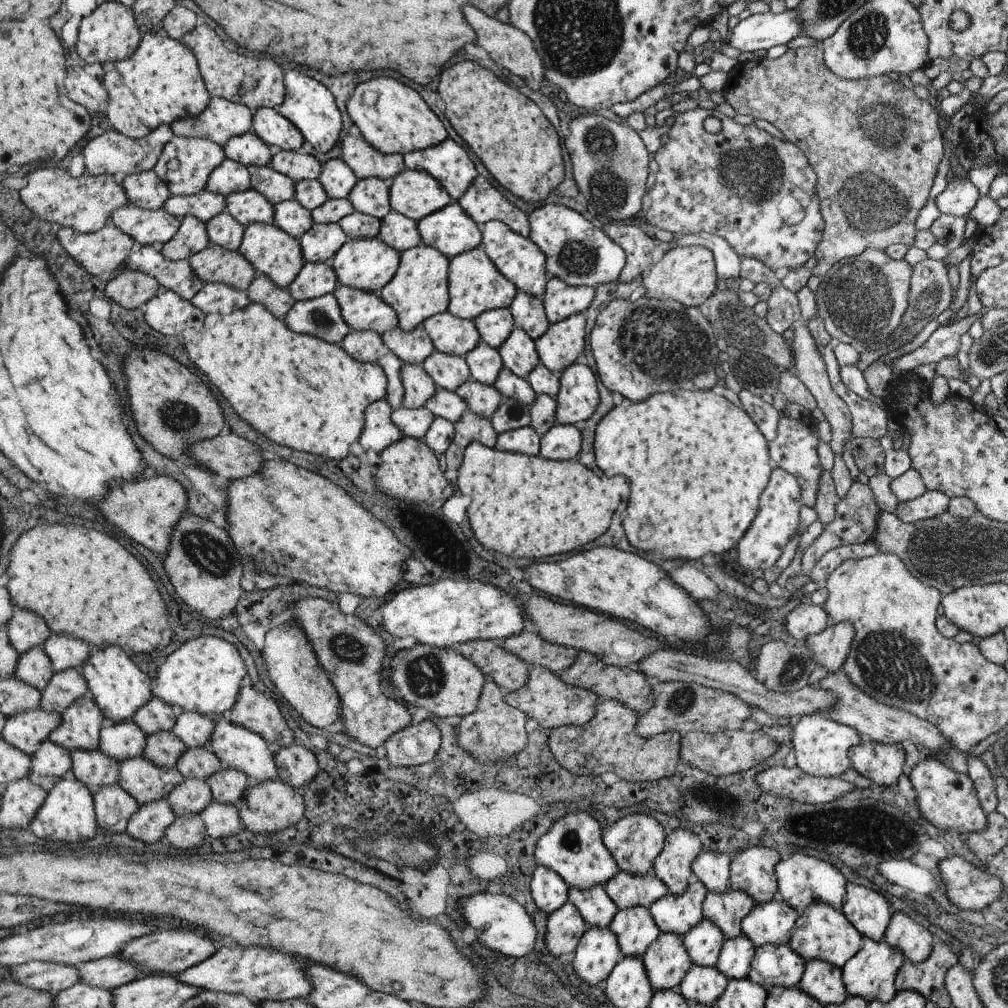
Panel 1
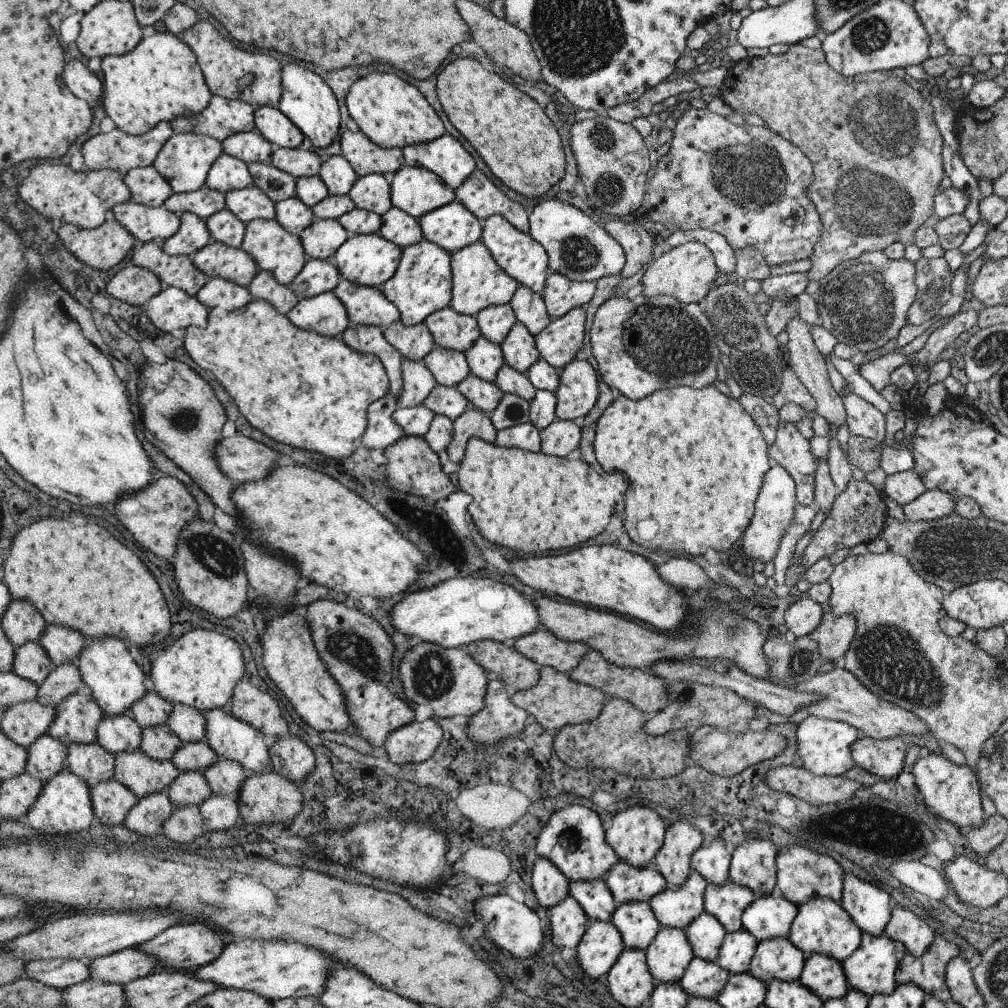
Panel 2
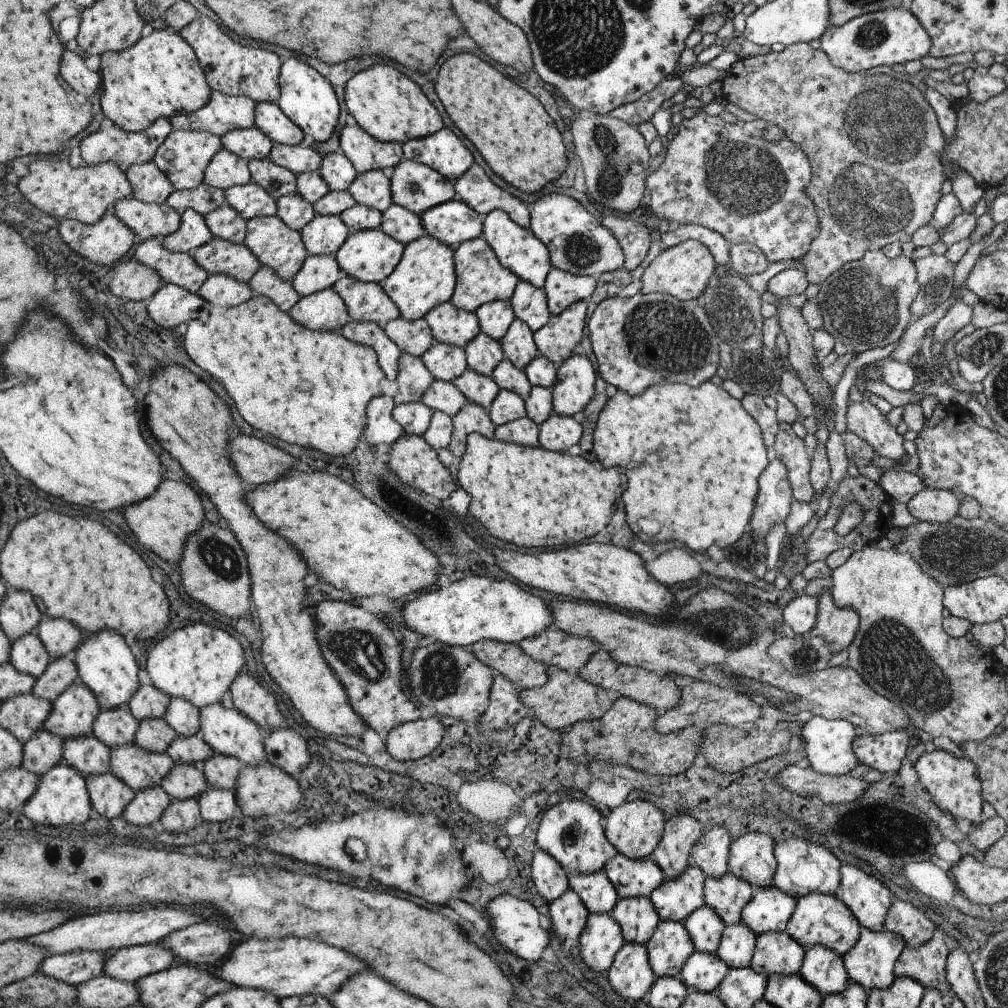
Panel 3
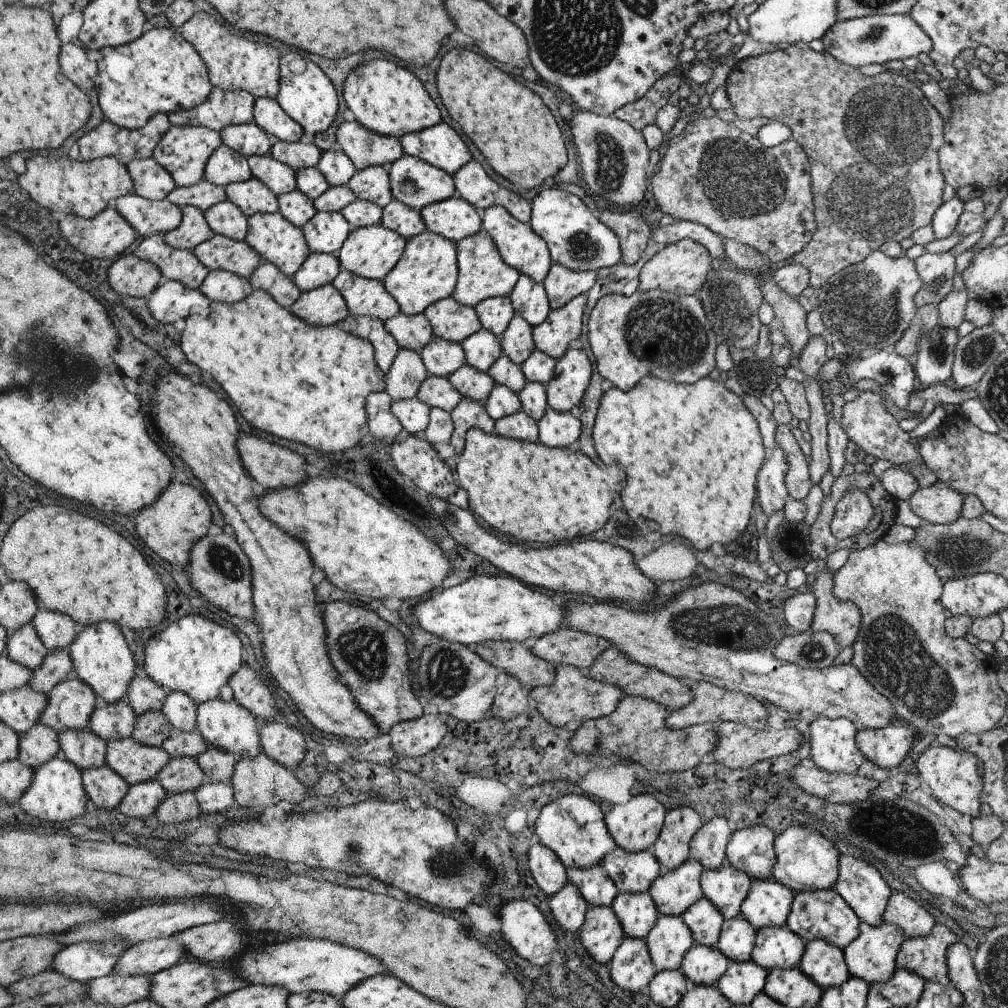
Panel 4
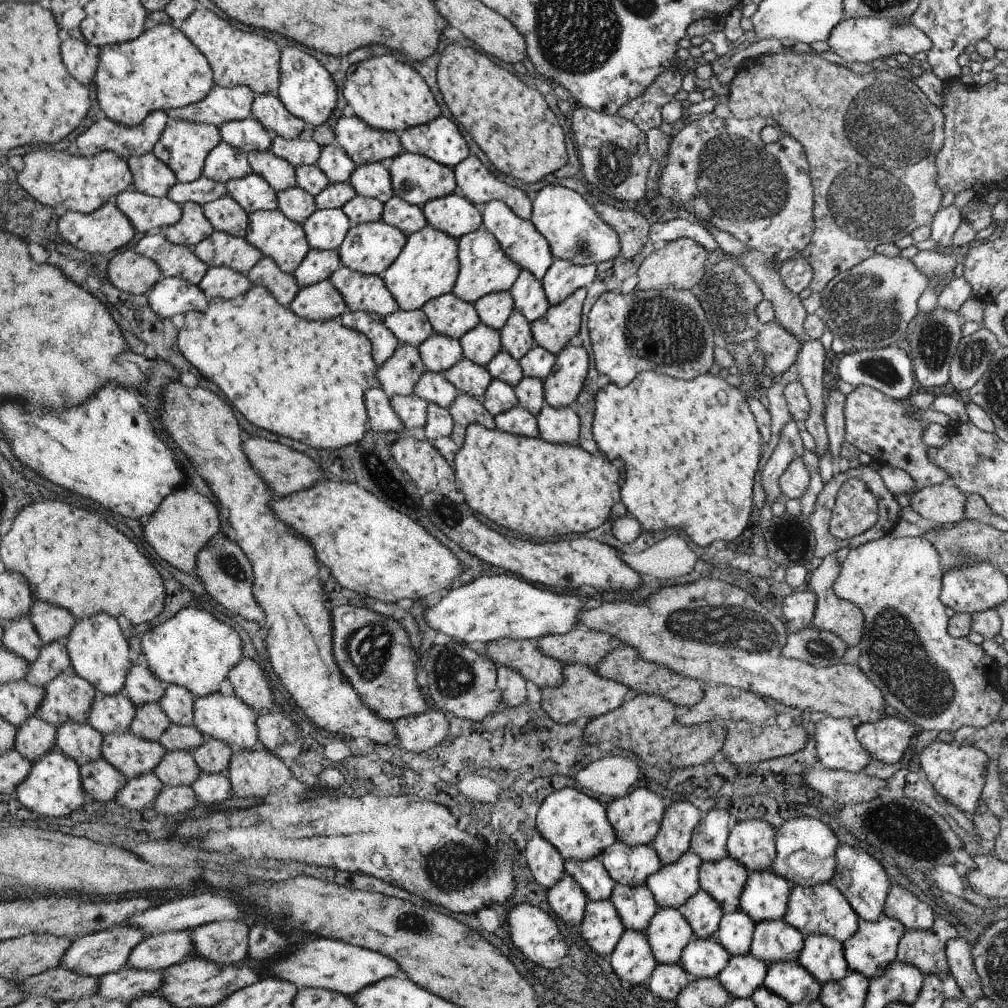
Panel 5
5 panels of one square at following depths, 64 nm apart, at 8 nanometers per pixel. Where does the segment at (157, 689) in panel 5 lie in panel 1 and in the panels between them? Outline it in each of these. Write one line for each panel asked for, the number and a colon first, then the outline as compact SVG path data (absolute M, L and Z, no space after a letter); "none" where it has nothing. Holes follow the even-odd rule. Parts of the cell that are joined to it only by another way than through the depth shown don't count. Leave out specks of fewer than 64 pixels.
1: M153 696L147 704L137 708L137 712L129 720L135 722L149 736L155 732L171 732L171 728L175 726L175 718L177 718L175 712L177 708Z
2: M147 692L147 696L139 698L131 708L129 708L129 716L141 726L161 726L163 722L167 724L169 716L173 712L173 704L169 700L165 700L163 696L159 696L157 692Z
3: M143 684L133 696L131 700L125 704L125 708L137 718L137 722L141 720L151 720L151 718L163 718L169 706L169 696L161 690L157 690L155 686Z
4: M135 676L125 694L125 702L135 710L137 716L145 712L159 712L163 708L165 698L167 690L149 676Z

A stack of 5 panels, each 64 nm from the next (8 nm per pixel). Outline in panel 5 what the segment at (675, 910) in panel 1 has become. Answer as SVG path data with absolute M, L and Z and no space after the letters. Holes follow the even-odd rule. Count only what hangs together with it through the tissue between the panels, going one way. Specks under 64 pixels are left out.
M689 848L675 864L665 864L655 874L647 876L645 886L653 892L659 908L681 908L699 892L701 864L701 856Z

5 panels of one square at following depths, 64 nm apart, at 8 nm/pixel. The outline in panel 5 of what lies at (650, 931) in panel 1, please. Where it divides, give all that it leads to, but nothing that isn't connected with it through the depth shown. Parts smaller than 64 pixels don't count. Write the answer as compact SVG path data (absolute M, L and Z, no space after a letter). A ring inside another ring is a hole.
M615 884L615 890L609 900L615 904L625 930L633 932L645 932L659 908L653 892L645 884L643 886Z

